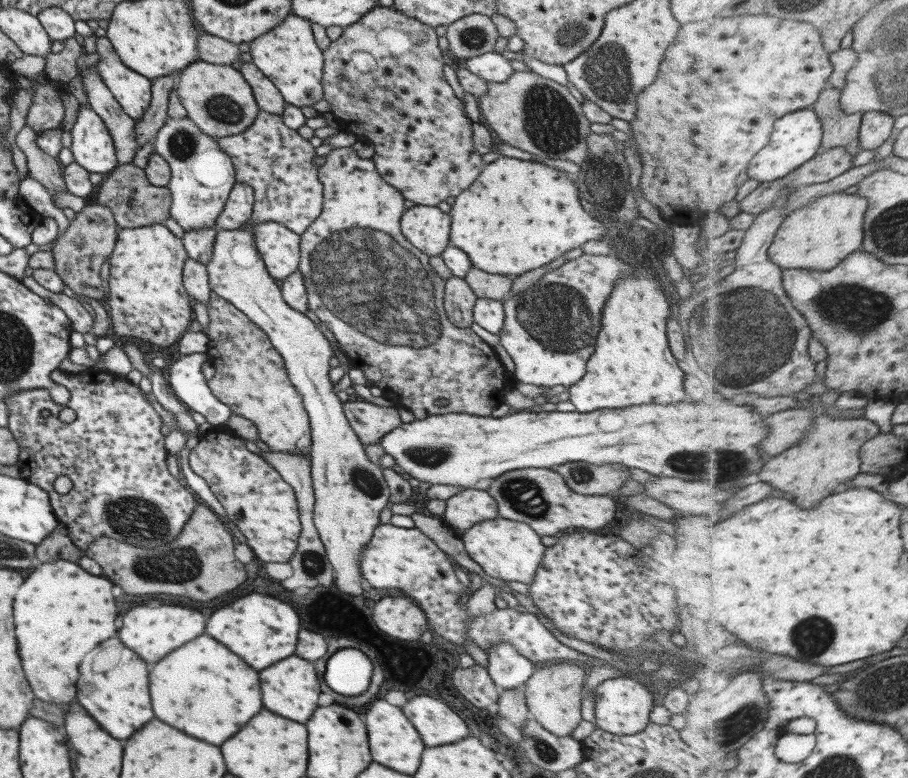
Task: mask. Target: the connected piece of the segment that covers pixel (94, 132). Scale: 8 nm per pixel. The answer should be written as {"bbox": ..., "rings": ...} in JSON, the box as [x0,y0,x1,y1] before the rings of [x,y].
{"bbox":[70,105,118,176],"rings":[[[79,105],[77,119],[70,129],[73,162],[88,174],[107,176],[118,162],[110,132],[89,106]]]}

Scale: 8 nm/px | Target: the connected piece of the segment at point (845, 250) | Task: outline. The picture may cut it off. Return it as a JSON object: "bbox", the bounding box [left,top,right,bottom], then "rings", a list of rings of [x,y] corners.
{"bbox":[770,192,870,271],"rings":[[[837,192],[795,209],[787,215],[770,248],[770,257],[782,269],[830,271],[862,249],[866,212],[870,202],[863,195]]]}

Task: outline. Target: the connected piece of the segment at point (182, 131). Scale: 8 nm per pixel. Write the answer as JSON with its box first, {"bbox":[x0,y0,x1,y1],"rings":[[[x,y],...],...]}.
{"bbox":[151,118,235,231],"rings":[[[168,118],[159,128],[151,142],[154,152],[169,165],[169,183],[171,202],[168,216],[173,218],[185,231],[203,227],[216,228],[216,218],[229,191],[235,183],[233,165],[230,156],[216,143],[216,138],[203,134],[189,118]]]}

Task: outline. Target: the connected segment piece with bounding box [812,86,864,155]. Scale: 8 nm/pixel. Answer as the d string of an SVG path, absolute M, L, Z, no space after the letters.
M830 86L819 97L812 108L824 124L823 150L845 147L851 154L861 151L860 127L864 114L859 116L859 124L843 124L847 113L841 108L842 90Z

